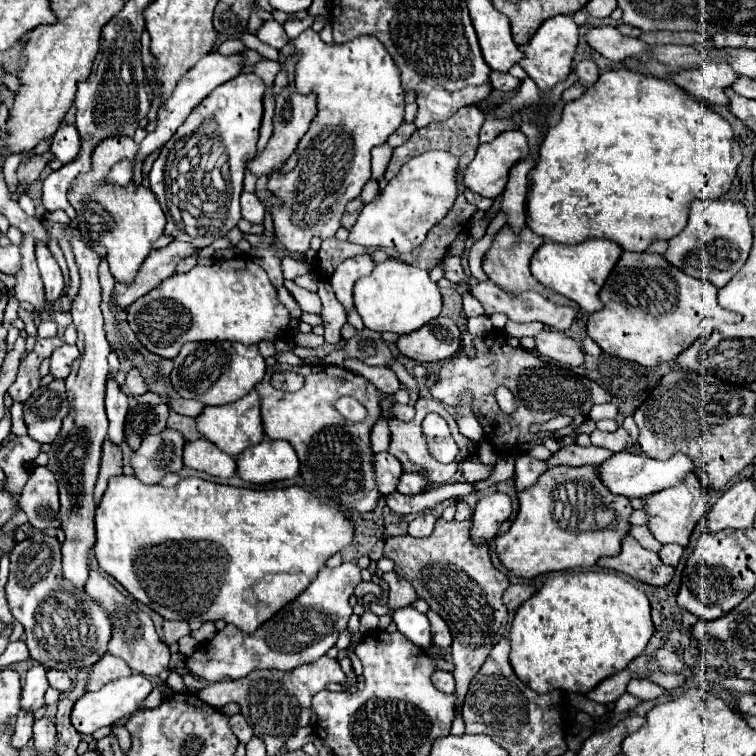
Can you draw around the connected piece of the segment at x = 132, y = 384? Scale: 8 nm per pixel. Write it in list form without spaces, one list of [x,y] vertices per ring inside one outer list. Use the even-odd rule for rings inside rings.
[[[130,369],[128,375],[126,375],[126,385],[124,385],[124,391],[128,395],[142,395],[148,391],[148,385],[142,377],[142,373],[138,369]]]

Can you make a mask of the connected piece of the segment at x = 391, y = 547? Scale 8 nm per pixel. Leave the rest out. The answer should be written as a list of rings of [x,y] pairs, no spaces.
[[[440,517],[432,535],[426,539],[414,539],[410,535],[390,537],[384,545],[384,557],[394,561],[394,571],[408,579],[418,597],[446,621],[452,633],[456,699],[462,703],[472,677],[506,631],[508,613],[502,605],[502,593],[510,585],[508,577],[492,565],[488,547],[472,543],[470,521],[444,521]]]

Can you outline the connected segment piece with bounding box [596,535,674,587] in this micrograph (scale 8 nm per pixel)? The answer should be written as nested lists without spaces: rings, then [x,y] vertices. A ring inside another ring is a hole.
[[[632,535],[624,537],[622,551],[616,557],[598,559],[596,565],[626,573],[636,581],[656,585],[656,587],[668,585],[672,581],[672,575],[674,575],[674,567],[664,565],[660,561],[658,553],[646,551]]]

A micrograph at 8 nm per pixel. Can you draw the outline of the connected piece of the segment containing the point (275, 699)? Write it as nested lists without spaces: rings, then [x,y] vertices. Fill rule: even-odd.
[[[324,655],[318,661],[296,667],[292,671],[274,671],[274,669],[252,671],[250,675],[236,681],[210,683],[202,691],[198,691],[198,697],[216,709],[222,709],[228,703],[238,703],[240,713],[246,717],[254,735],[266,743],[268,755],[276,755],[286,743],[286,739],[298,731],[298,727],[306,727],[310,723],[312,697],[318,691],[322,691],[328,683],[344,683],[344,681],[346,675],[340,669],[340,663]]]

